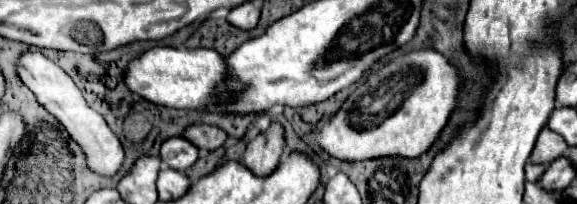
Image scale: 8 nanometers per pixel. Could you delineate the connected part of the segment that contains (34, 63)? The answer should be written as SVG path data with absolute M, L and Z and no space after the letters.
M26 50L20 54L20 58L16 62L16 74L32 90L32 94L36 96L40 106L44 106L66 128L66 132L76 140L76 144L82 148L82 152L86 156L86 164L92 172L106 176L106 178L112 178L120 172L122 162L124 162L124 150L122 150L120 140L108 128L106 120L86 104L78 86L58 64L54 64L42 52Z

